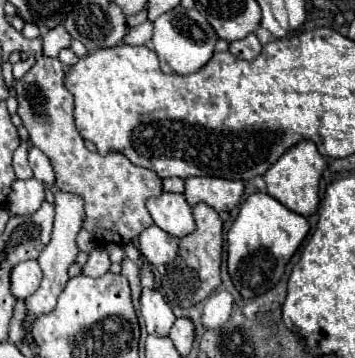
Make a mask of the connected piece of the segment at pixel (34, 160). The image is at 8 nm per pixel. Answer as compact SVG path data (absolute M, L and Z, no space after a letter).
M30 147L30 149L28 149L28 163L30 163L30 167L32 167L36 179L44 181L44 183L50 185L50 187L54 185L54 171L52 171L52 165L50 165L48 157L46 157L40 149L36 149L36 147Z

